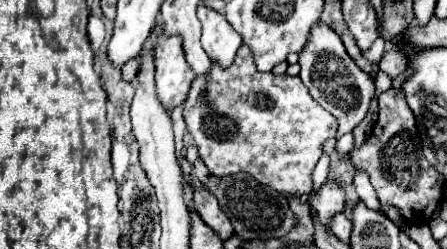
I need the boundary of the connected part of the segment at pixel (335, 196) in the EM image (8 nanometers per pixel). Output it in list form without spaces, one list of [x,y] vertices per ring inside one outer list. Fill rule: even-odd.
[[[326,182],[316,194],[310,194],[310,206],[316,210],[320,222],[330,228],[330,218],[344,210],[344,190],[336,182]]]

